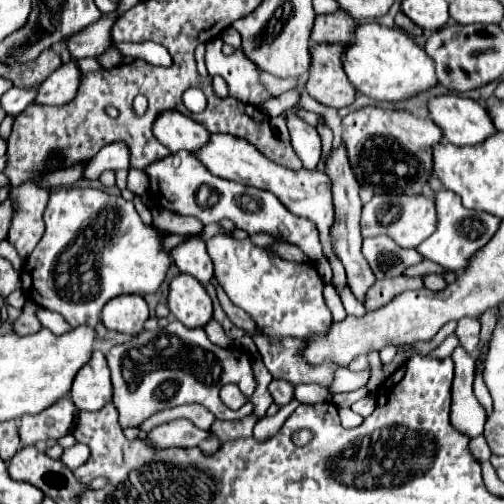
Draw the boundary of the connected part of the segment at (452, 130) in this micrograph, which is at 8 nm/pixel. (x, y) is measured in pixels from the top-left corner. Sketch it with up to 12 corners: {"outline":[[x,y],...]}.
{"outline":[[459,95],[427,109],[447,143],[477,145],[497,133],[487,109]]}

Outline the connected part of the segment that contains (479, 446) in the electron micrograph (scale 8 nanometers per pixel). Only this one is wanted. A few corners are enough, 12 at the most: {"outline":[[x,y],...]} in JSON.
{"outline":[[479,435],[471,441],[471,453],[479,461],[491,457],[485,437]]}

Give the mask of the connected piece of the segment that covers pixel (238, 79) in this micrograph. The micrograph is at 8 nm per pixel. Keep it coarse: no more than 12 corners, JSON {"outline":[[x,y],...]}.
{"outline":[[241,49],[231,57],[207,57],[211,77],[227,81],[229,95],[259,105],[271,99],[259,69]]}

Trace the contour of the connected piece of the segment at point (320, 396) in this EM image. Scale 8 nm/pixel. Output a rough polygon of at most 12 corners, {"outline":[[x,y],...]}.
{"outline":[[317,383],[296,385],[294,394],[302,404],[331,399]]}

